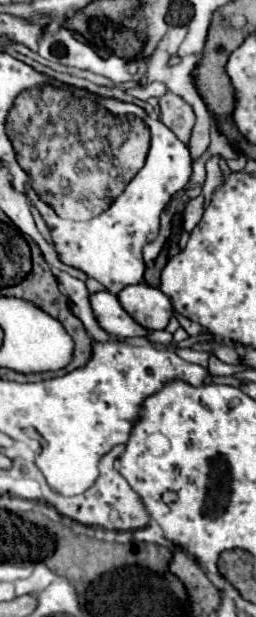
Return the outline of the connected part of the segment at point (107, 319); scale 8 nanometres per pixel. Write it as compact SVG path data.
M98 292L90 296L92 310L100 322L100 326L118 338L132 338L132 336L146 336L146 330L134 322L128 312L120 306L118 298L110 292Z

